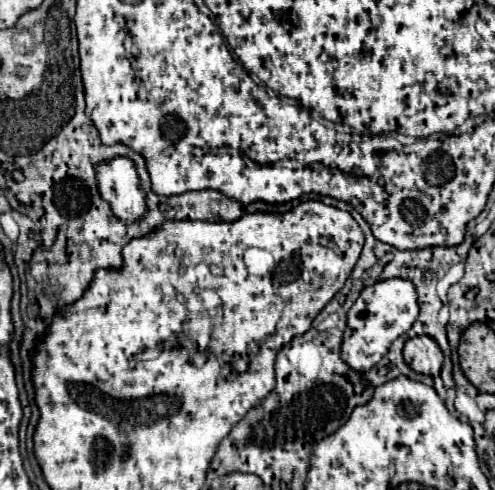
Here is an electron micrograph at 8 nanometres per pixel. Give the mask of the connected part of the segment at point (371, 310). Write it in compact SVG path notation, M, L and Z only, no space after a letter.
M392 278L364 288L354 306L348 310L346 330L340 346L340 358L356 372L370 370L384 358L384 354L390 348L390 342L402 336L414 324L416 318L418 318L418 302L412 282Z

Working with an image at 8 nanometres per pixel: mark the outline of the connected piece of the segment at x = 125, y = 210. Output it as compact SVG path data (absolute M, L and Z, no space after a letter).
M114 158L96 166L98 186L104 200L110 202L116 218L136 222L144 216L144 196L138 186L138 174L128 158Z

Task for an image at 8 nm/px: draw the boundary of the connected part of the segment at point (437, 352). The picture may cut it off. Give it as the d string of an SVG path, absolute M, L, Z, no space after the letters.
M416 336L410 338L404 346L404 360L406 364L420 374L438 376L442 368L442 350L430 336Z

